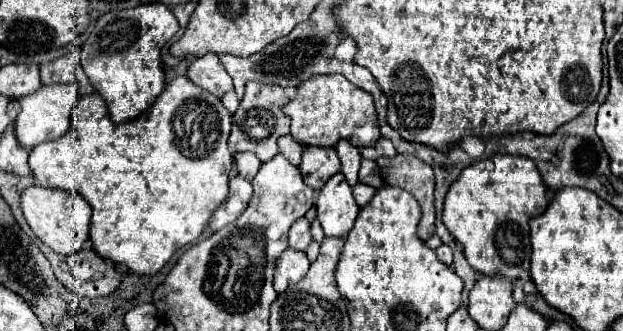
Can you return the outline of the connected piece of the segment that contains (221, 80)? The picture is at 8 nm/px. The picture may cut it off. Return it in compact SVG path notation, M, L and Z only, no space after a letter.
M206 54L196 58L190 66L186 76L200 88L212 92L214 96L222 98L224 92L232 90L232 80L224 66L220 64L220 58L216 54Z

